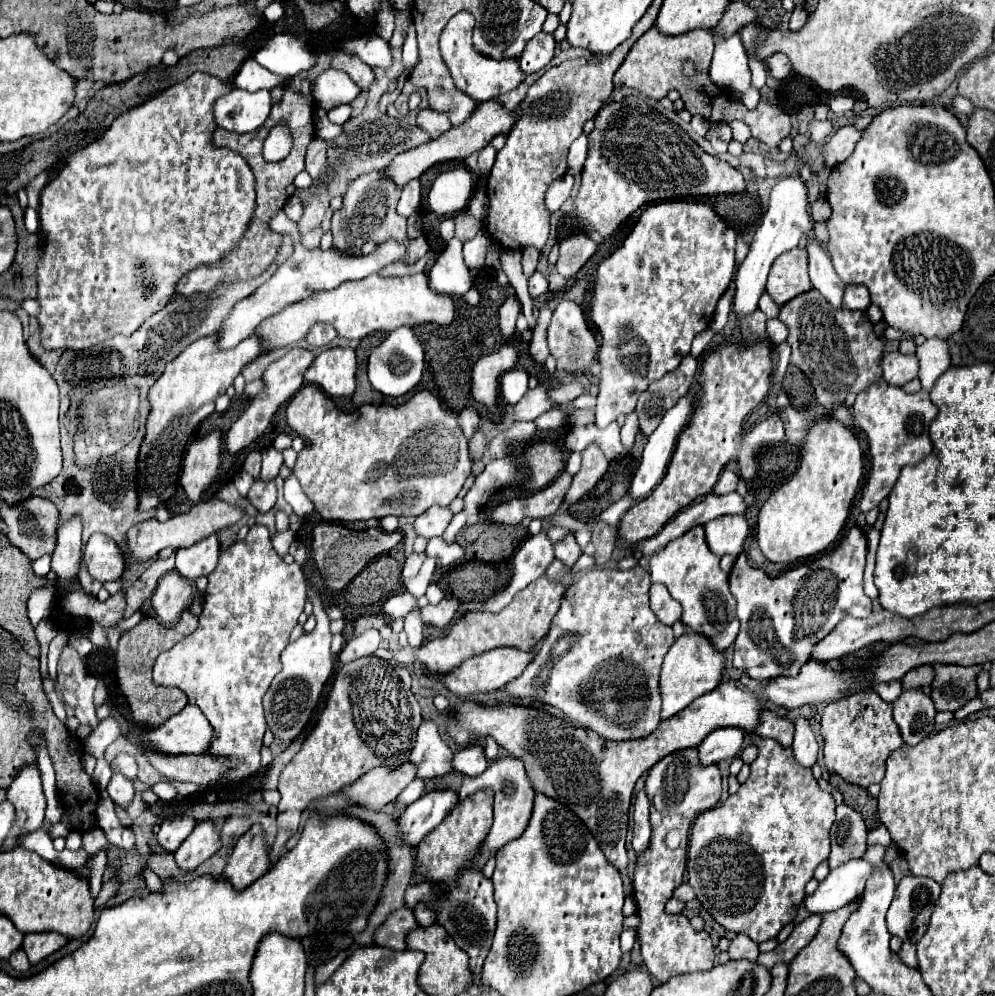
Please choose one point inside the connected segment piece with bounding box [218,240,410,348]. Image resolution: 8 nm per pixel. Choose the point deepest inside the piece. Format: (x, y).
(307, 271)

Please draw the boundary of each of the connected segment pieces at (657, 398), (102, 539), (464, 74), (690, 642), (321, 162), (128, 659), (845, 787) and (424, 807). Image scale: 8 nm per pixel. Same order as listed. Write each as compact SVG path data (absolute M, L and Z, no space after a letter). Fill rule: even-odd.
M684 356L680 368L664 376L664 380L656 380L656 384L648 386L648 390L640 396L636 414L640 422L640 432L650 436L660 424L662 416L690 390L694 382L694 374L698 368L698 360L694 356Z
M92 534L84 552L84 562L92 578L100 582L118 580L126 570L126 558L118 544L106 534Z
M458 12L456 16L452 16L440 34L440 54L450 70L454 86L460 92L468 94L472 100L486 102L504 92L514 90L524 80L524 74L518 68L518 60L492 60L488 56L482 56L472 46L472 28L474 28L472 12Z
M682 634L668 650L660 670L660 694L662 694L662 720L668 720L682 712L696 698L712 692L722 676L724 654L716 652L708 640L700 634Z
M314 138L306 152L306 170L312 178L316 178L324 166L326 166L326 142L322 138Z
M186 610L180 616L180 620L178 620L178 624L174 628L164 628L154 618L142 618L132 630L122 634L122 638L118 642L118 648L116 648L116 676L118 676L120 690L128 698L128 704L130 704L130 710L132 710L132 718L138 724L156 728L156 726L164 724L164 720L168 716L178 714L188 704L188 698L178 688L158 686L152 680L152 666L154 666L158 654L162 654L168 648L172 648L180 638L192 634L196 630L196 626L198 626L198 616L194 616L190 610Z
M830 780L830 784L844 794L844 804L848 804L852 810L862 814L868 830L874 830L880 826L880 820L876 816L876 798L872 798L866 788L848 784L844 780Z
M440 790L440 792L430 792L426 796L420 796L396 820L400 830L400 840L416 848L420 840L426 836L426 832L436 828L436 824L444 820L444 816L450 812L452 806L456 806L456 802L458 796L450 790Z

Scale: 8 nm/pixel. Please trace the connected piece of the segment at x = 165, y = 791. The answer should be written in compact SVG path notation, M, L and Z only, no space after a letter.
M162 781L152 787L152 791L163 801L170 801L177 796L176 789L170 782Z

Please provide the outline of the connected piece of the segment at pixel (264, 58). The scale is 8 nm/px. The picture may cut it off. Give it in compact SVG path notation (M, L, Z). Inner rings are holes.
M276 34L268 38L252 58L270 72L286 77L293 77L316 66L314 50L290 34Z

